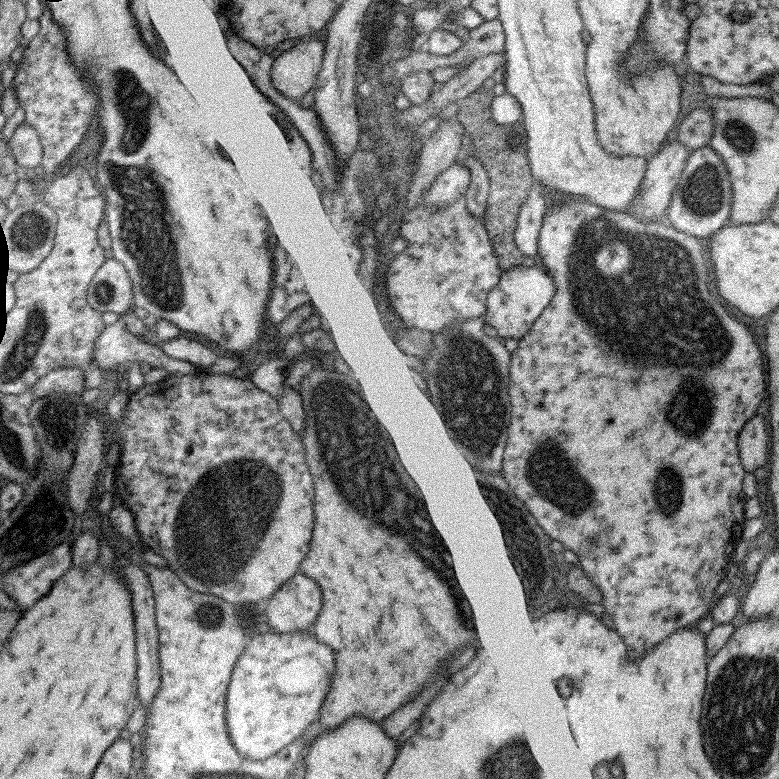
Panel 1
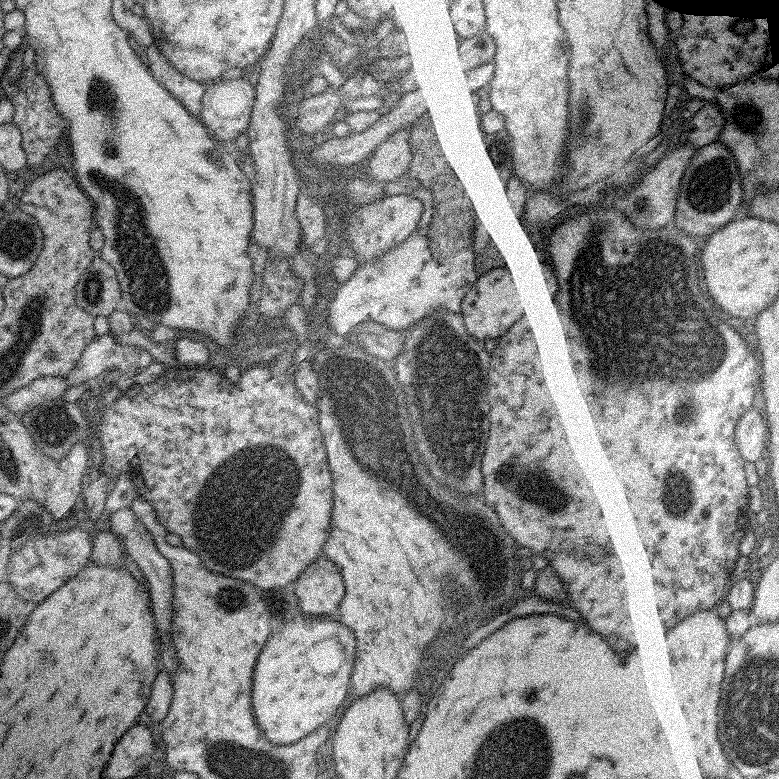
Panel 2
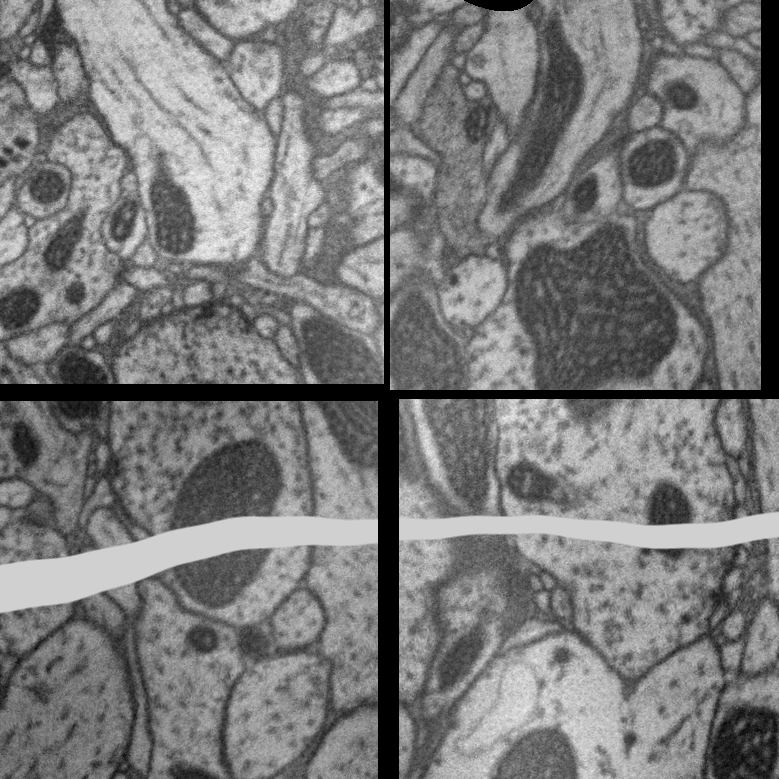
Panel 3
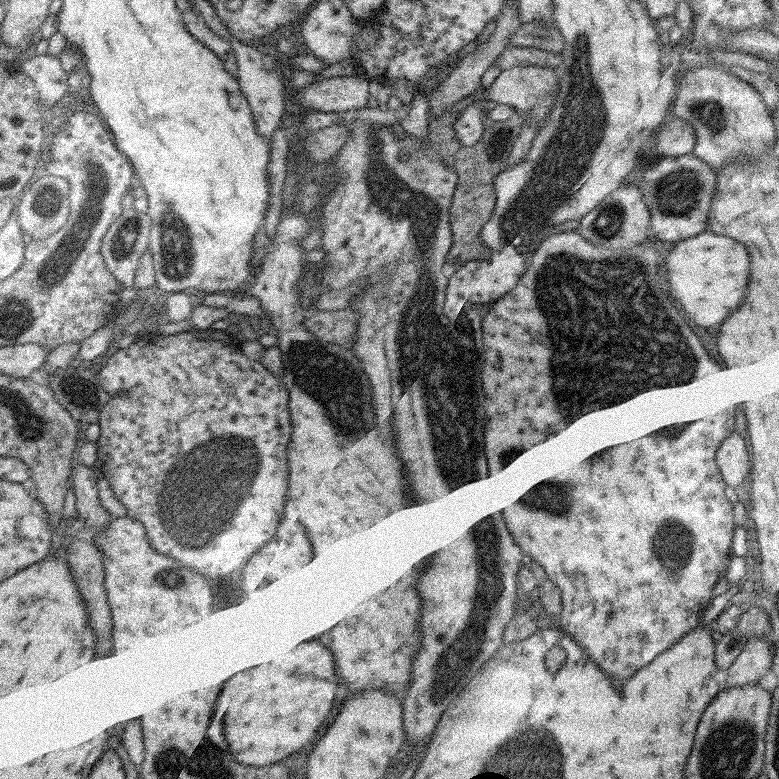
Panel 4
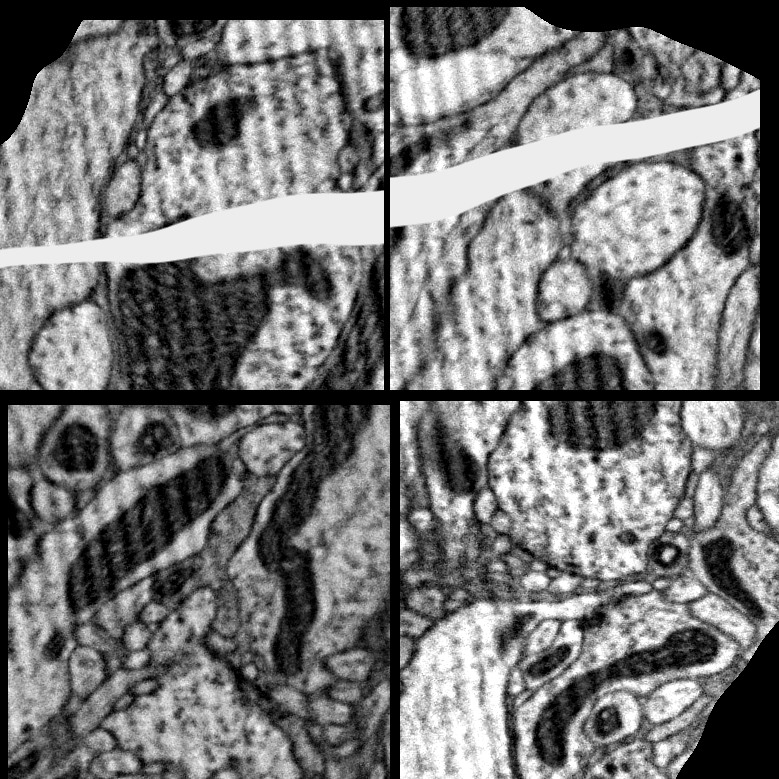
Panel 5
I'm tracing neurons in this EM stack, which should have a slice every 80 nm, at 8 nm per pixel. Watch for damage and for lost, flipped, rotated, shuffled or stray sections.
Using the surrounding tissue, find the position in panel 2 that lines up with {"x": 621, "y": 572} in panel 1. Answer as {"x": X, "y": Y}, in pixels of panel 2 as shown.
{"x": 607, "y": 575}

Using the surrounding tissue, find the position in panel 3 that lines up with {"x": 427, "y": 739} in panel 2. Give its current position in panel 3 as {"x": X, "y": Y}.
{"x": 447, "y": 759}

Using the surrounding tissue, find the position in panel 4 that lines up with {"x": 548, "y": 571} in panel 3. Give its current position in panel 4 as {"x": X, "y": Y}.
{"x": 544, "y": 569}

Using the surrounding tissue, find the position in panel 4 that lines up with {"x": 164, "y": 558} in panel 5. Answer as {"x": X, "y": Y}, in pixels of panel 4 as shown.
{"x": 522, "y": 157}

